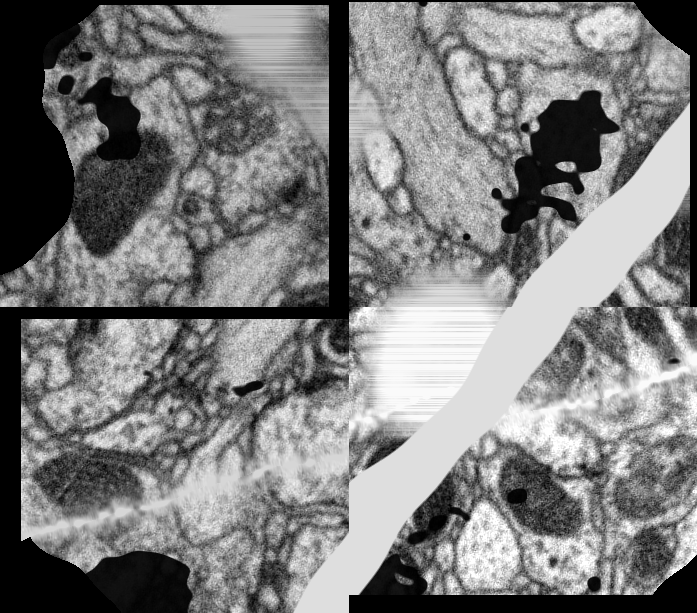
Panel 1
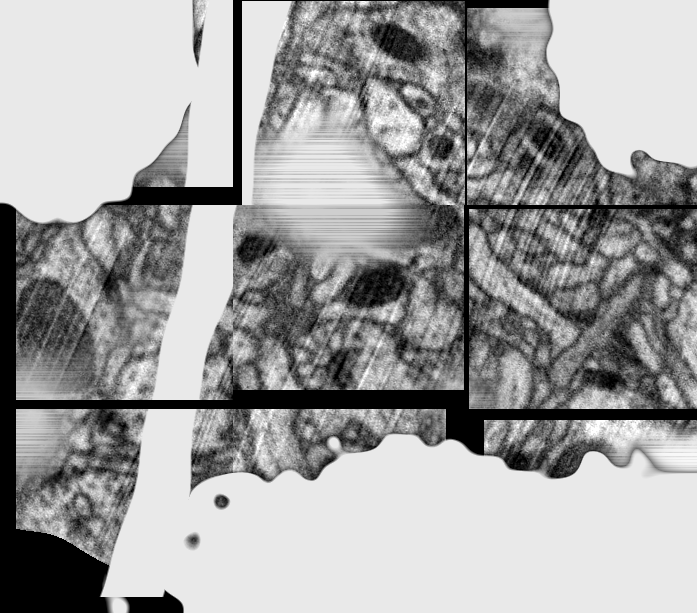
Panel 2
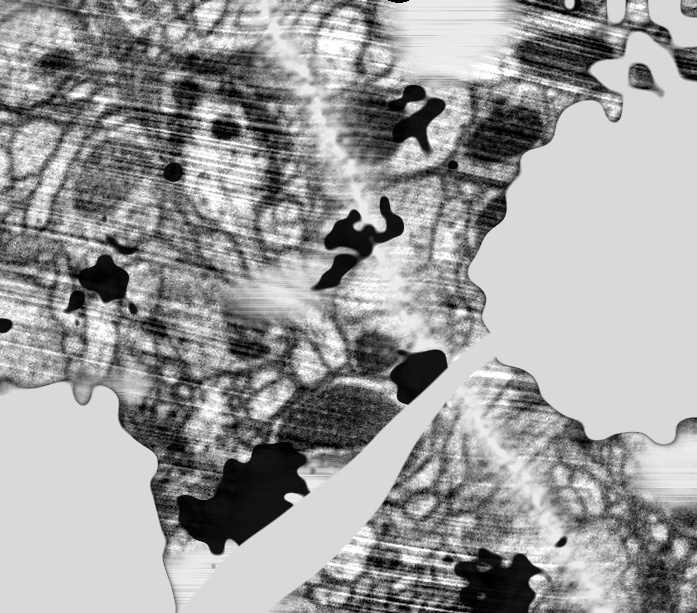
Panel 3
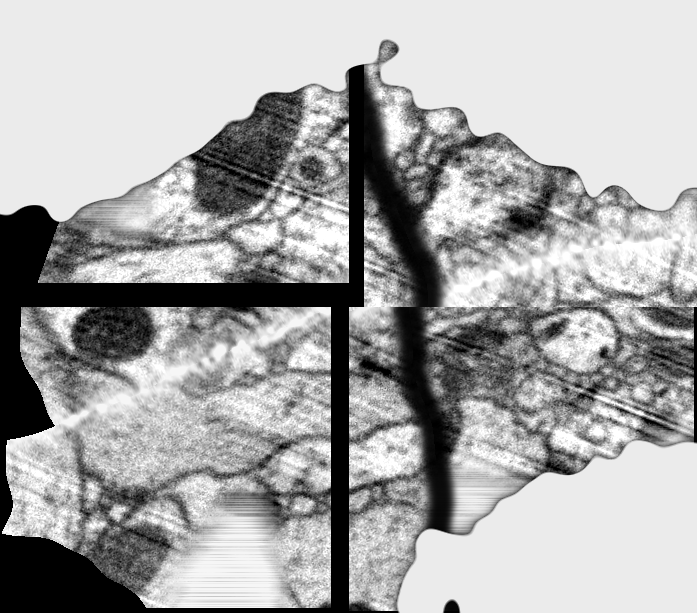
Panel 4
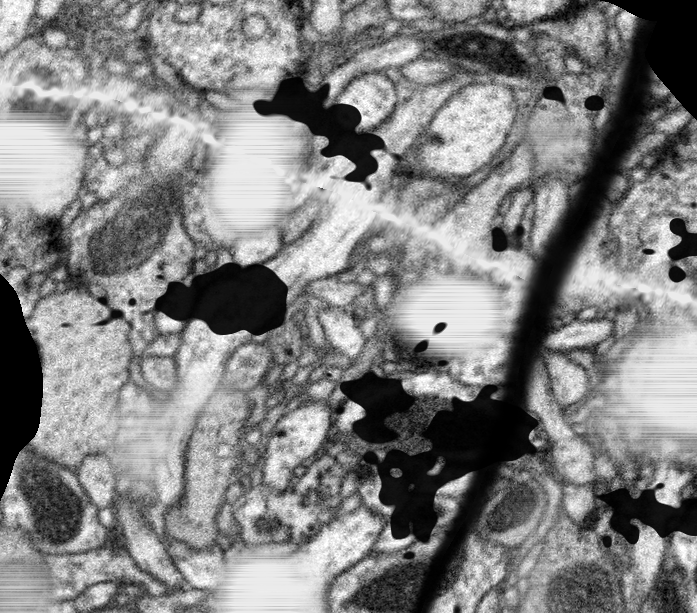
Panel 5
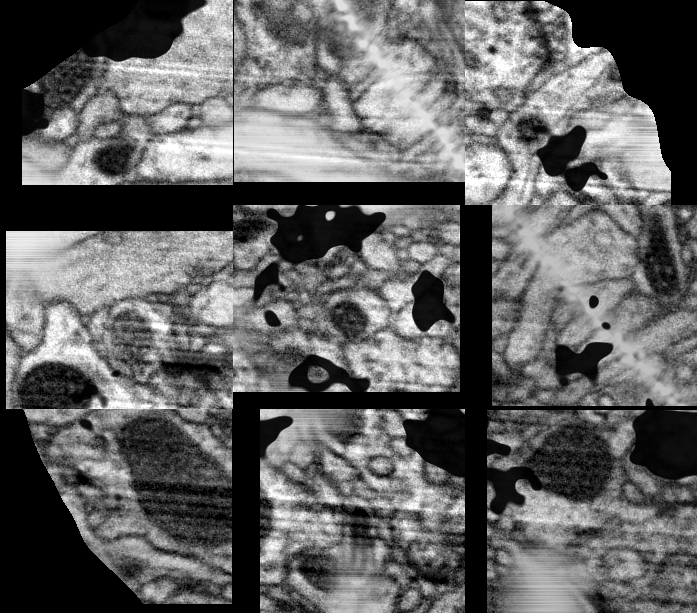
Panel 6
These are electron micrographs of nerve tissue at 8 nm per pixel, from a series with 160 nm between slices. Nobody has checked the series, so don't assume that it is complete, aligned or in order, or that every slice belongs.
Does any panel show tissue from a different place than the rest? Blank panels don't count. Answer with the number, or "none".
none

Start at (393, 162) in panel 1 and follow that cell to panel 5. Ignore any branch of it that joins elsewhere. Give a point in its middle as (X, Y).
(297, 435)

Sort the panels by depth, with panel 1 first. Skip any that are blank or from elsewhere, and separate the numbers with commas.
1, 4, 6, 5, 2, 3

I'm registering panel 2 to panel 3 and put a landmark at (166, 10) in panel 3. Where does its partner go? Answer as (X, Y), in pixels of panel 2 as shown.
(37, 514)

